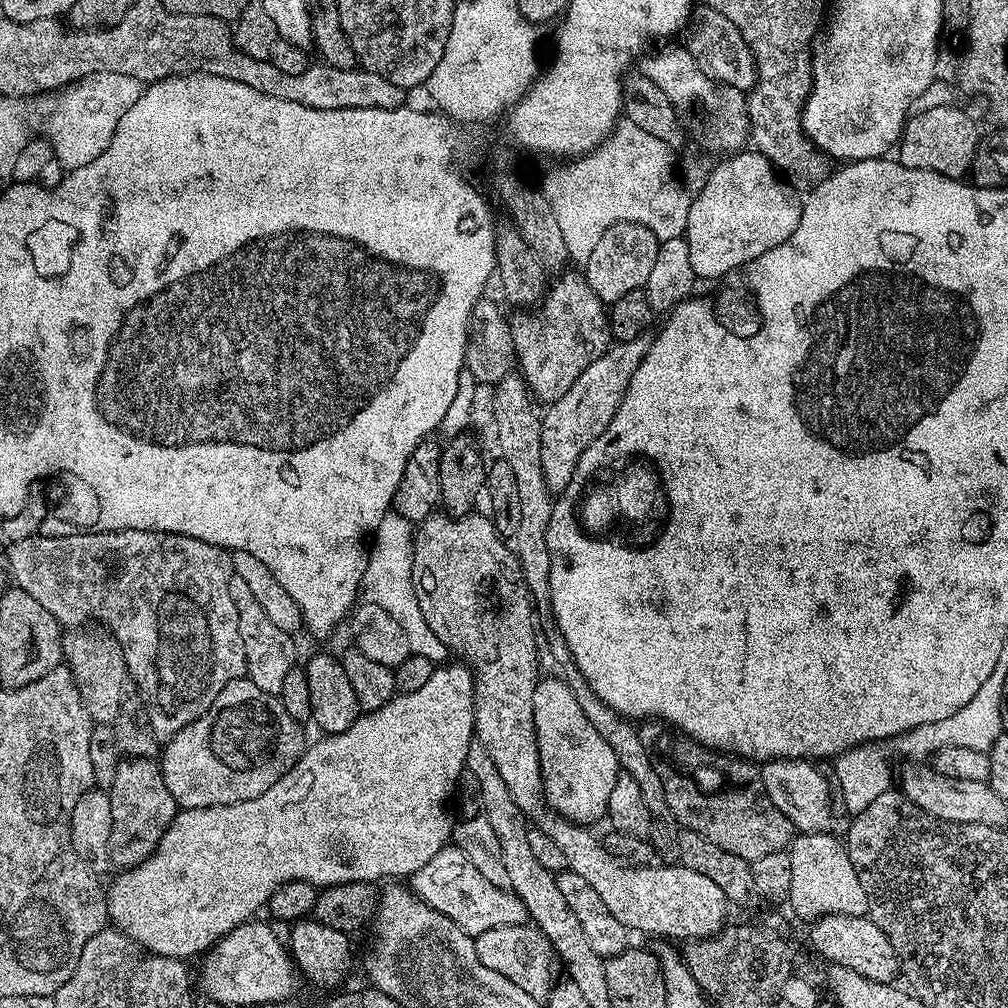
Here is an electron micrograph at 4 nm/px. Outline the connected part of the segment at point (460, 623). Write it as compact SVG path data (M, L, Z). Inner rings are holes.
M447 514L430 515L426 519L419 521L412 538L412 589L418 598L418 607L421 608L422 615L426 618L426 626L430 626L430 630L434 630L434 634L438 637L438 642L445 644L449 653L456 655L457 652L460 655L457 657L472 669L472 678L476 682L476 689L474 690L474 704L476 706L475 739L490 754L494 764L498 766L498 772L502 774L502 780L509 787L510 794L514 797L514 802L518 802L518 810L522 810L522 814L528 817L531 827L542 830L542 834L546 834L565 852L566 862L568 863L567 871L579 874L581 878L586 878L586 882L590 882L591 888L598 893L598 898L602 898L602 903L610 910L610 914L614 914L614 918L618 918L618 922L625 924L633 933L649 932L652 936L669 936L672 940L680 940L679 942L691 942L706 936L716 935L721 928L725 927L727 920L724 919L728 916L730 905L726 894L722 894L722 889L715 882L711 881L710 878L705 878L704 875L698 874L698 870L690 870L683 866L635 868L629 864L623 864L623 862L618 858L614 858L608 852L608 849L602 843L601 837L599 835L596 837L592 833L593 829L591 827L576 824L573 820L567 820L564 816L558 815L549 806L544 794L544 780L540 777L540 755L536 745L536 727L534 726L534 690L542 679L542 673L540 673L540 656L542 660L542 652L541 649L540 652L536 649L536 640L538 644L538 628L537 625L536 628L532 625L532 607L534 607L534 601L532 593L528 591L524 581L524 575L520 569L520 562L516 558L515 551L509 545L508 548L504 545L507 544L505 537L496 531L495 524L492 523L487 515L478 515L471 514L464 517L452 517Z

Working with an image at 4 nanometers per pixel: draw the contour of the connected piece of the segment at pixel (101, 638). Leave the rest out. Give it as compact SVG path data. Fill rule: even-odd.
M88 626L83 630L68 630L63 633L63 637L63 663L72 671L86 710L96 724L112 725L118 718L118 710L122 706L124 685L130 680L130 670L124 661L122 646L111 632L96 626Z

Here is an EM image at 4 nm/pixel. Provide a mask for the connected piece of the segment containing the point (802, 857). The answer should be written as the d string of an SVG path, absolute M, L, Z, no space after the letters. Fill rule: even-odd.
M802 832L793 835L792 843L787 849L790 858L790 894L787 903L801 916L805 922L811 922L820 916L830 914L850 914L863 916L868 911L868 895L862 890L862 882L858 882L858 870L854 870L854 862L850 862L850 854L845 841L841 837L827 832Z

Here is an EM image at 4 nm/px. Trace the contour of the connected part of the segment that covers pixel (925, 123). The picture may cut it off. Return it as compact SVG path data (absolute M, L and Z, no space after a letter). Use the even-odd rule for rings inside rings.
M955 103L934 106L934 110L922 110L922 114L908 117L898 141L898 159L901 164L953 178L963 177L971 169L982 136L976 133L975 122L956 107Z

